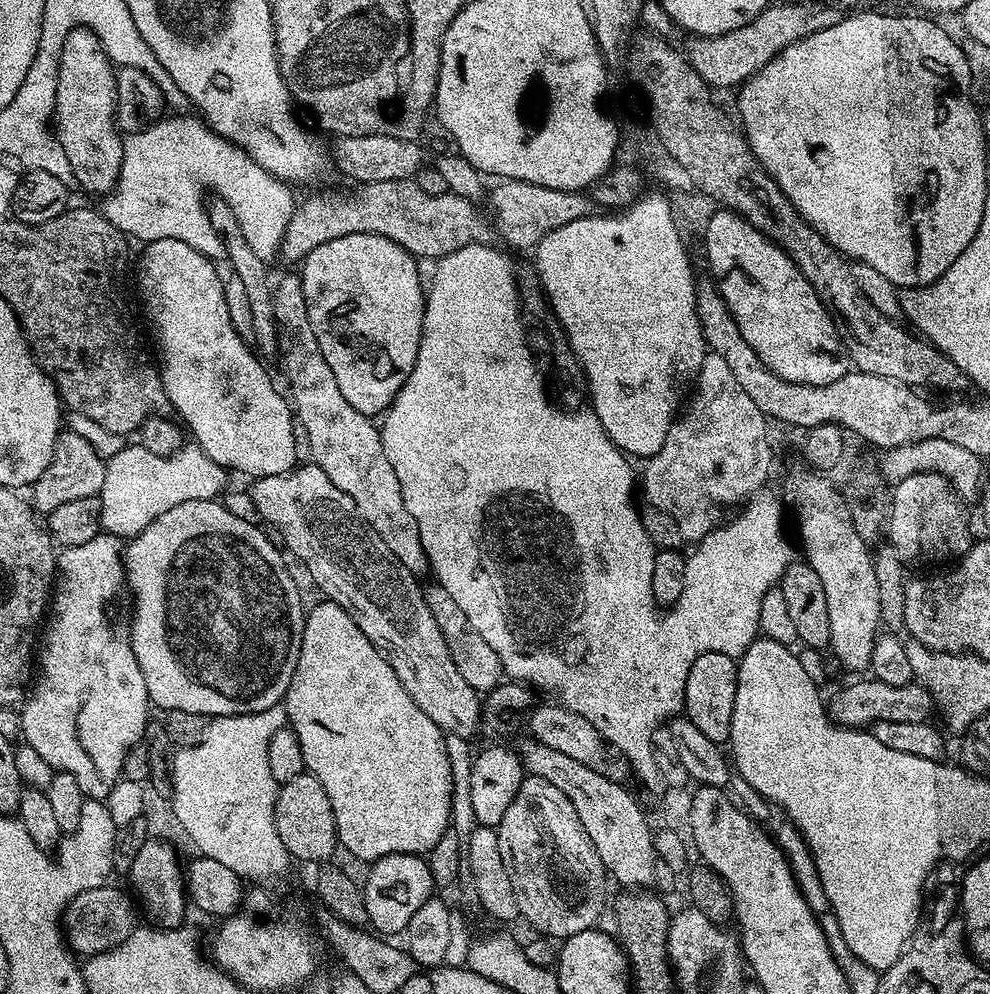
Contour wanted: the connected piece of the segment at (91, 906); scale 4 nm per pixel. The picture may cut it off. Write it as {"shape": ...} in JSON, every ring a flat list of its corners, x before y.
{"shape":[[112,887,86,890,73,898,64,909,62,928,73,953,80,955,81,952,81,957,84,958,97,956,100,952,126,942,126,938,130,938,138,927,136,912,132,909,133,897,127,892,128,897,120,888]]}

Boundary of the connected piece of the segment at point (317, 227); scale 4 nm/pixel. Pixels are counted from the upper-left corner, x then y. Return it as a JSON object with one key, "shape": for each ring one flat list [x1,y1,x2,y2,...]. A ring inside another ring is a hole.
{"shape":[[413,179,394,182,374,182,353,187,353,192,344,192,341,196,308,196,295,205,290,222,286,226,284,241,280,244,279,255,288,260,303,261,322,242,334,242,346,234,378,234,398,242,404,249,417,258,425,256,429,262,435,262,441,256,450,254,462,246,473,242,484,242,488,237,488,220,482,213,476,212,473,201,455,196,451,190,440,196,426,194,420,190]]}

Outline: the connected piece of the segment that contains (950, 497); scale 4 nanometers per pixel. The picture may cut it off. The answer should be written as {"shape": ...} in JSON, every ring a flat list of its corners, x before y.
{"shape":[[919,472,918,474,910,474,910,478,906,478,905,480,895,481,893,488,890,492,890,507,888,510,886,525,886,538,888,536,889,542,892,543,892,546,890,546,891,551,895,553,900,560,904,562,909,562,909,560,948,560,947,562,952,562,963,556,964,553,972,547,974,540,973,537,968,537,968,516,966,513,964,513,965,505,962,503,960,497,957,496,956,491,954,491,952,487,948,485,948,480,946,478,942,478,933,472]]}

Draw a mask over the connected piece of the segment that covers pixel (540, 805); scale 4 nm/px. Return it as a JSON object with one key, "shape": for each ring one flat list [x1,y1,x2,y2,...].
{"shape":[[525,775,522,786,518,786,518,794,514,794,514,802,510,802,506,814,502,814,496,833,498,851,502,854,502,862,506,862,510,882,514,882,514,898,518,898,522,920,544,936,559,938,597,927,596,919,604,912,604,895,608,892,610,877,602,858,598,858,598,850,594,850,594,842,590,842,590,834,582,830,578,810,574,810,570,798,566,798,558,786,550,786,550,782,537,776]]}

